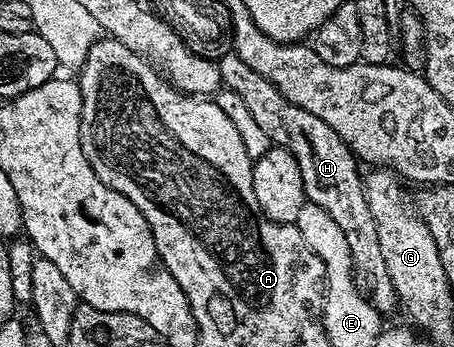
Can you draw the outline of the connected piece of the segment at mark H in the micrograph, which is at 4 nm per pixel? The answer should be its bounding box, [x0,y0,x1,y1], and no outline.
[216,53,398,316]

